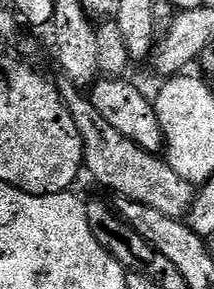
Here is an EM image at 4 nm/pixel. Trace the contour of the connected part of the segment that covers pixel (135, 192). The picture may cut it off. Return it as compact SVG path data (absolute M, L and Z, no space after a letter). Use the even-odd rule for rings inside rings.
M68 82L62 83L60 89L61 98L71 118L75 118L75 126L83 142L84 171L90 172L103 187L118 192L118 197L143 202L143 206L151 206L151 210L159 210L159 214L184 217L193 205L194 185L184 181L160 155L143 150L119 134L111 122L107 122L93 109L90 97L82 89Z

